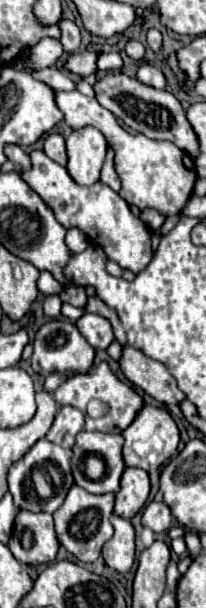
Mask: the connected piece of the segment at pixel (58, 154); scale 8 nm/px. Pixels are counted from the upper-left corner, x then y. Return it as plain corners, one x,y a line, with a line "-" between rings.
51,133
45,139
45,149
43,149
53,161
57,161
59,165
67,165
67,153
65,153
65,139
57,133

